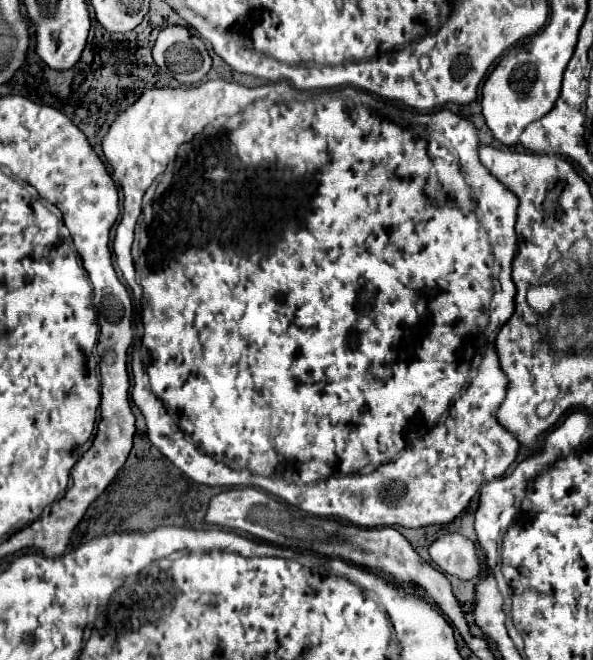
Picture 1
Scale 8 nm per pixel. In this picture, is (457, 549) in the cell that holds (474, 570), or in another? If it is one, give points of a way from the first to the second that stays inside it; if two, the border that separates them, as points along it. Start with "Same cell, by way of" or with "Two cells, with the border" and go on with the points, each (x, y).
Same cell, by way of (470, 557)

